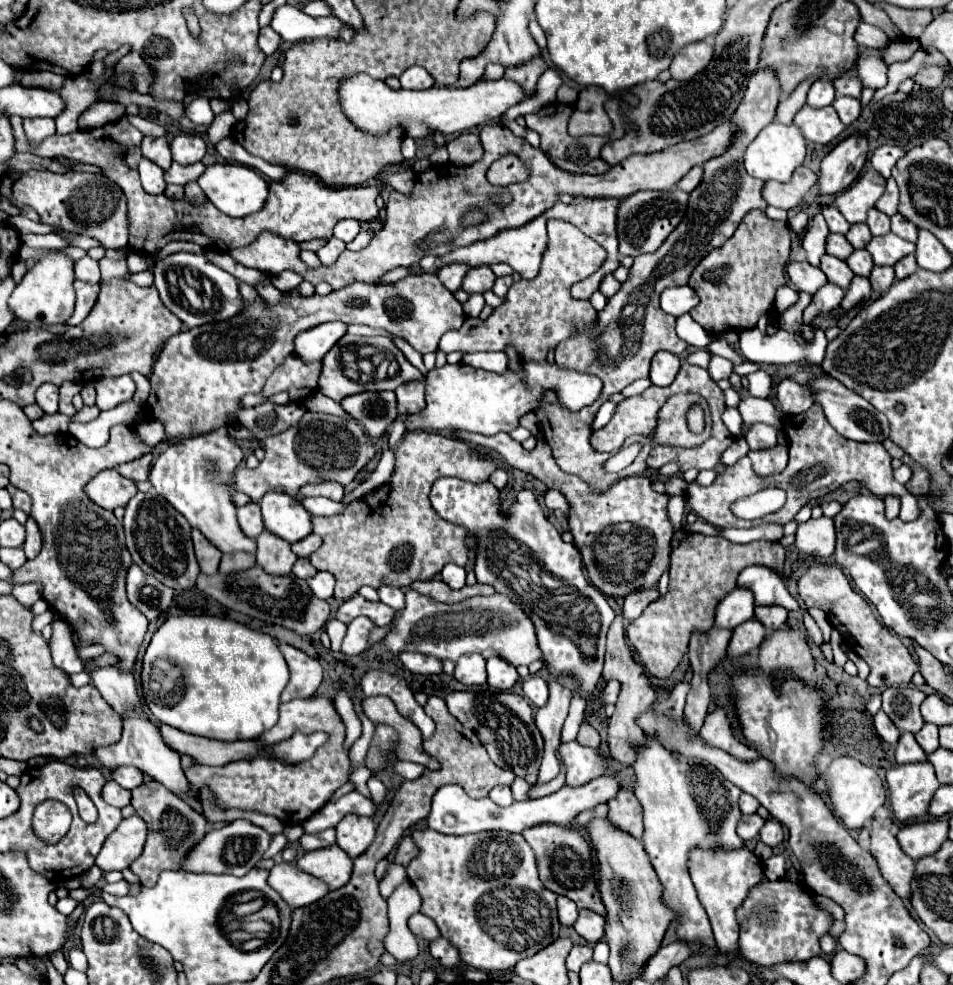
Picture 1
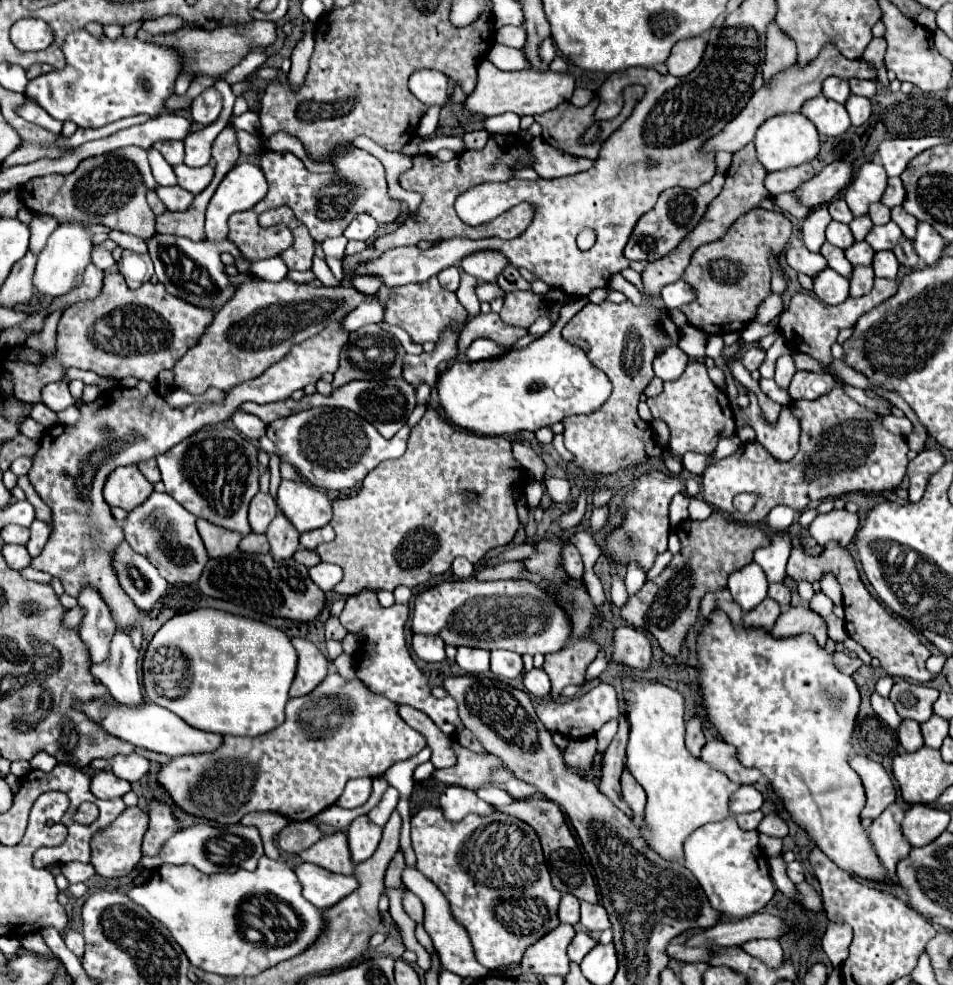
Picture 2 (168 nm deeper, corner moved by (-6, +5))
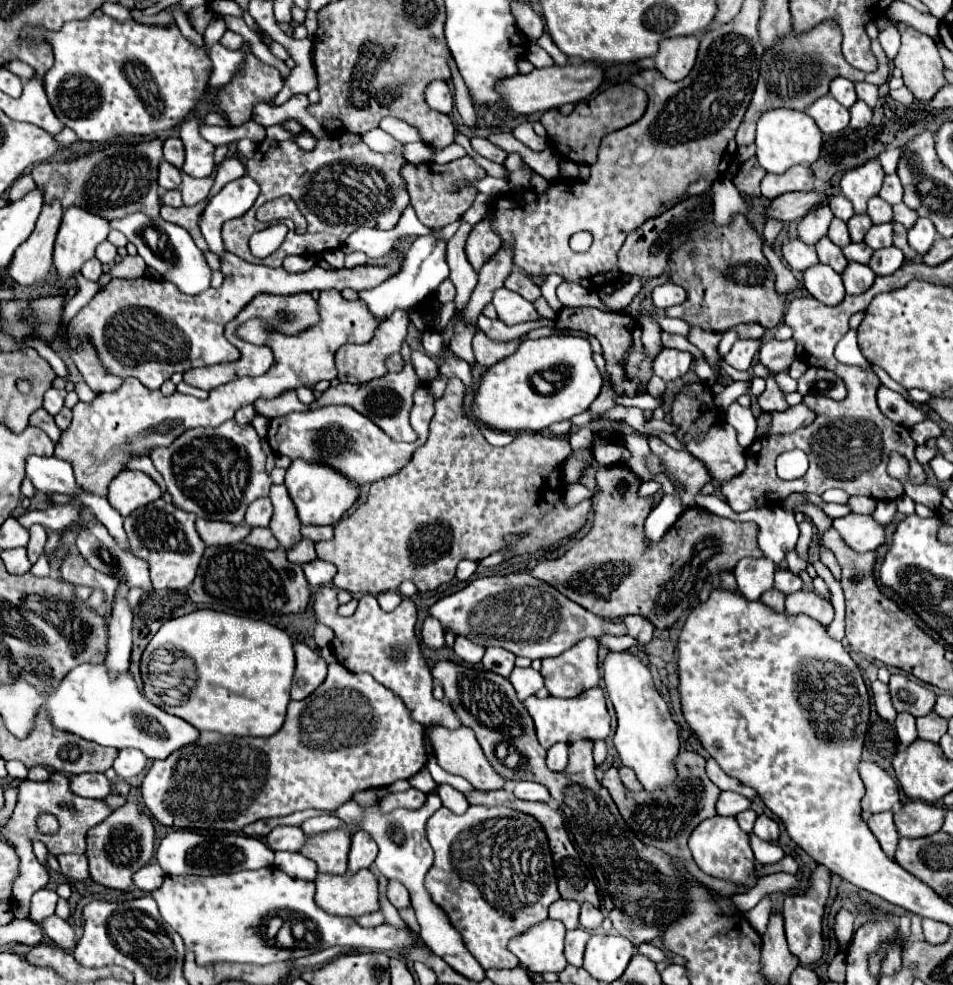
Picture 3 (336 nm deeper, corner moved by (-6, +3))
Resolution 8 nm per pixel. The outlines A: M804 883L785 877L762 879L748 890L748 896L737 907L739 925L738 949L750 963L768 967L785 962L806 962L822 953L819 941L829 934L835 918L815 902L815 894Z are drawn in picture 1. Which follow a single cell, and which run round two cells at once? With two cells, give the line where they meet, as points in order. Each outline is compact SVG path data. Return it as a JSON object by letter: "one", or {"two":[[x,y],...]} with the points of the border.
{"A":"one"}

